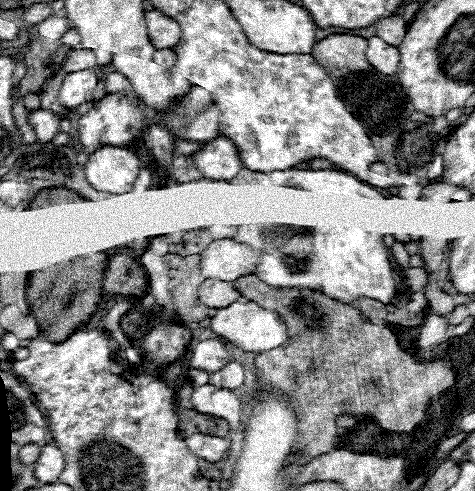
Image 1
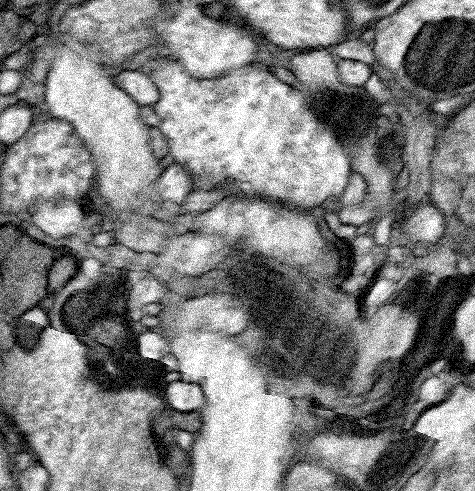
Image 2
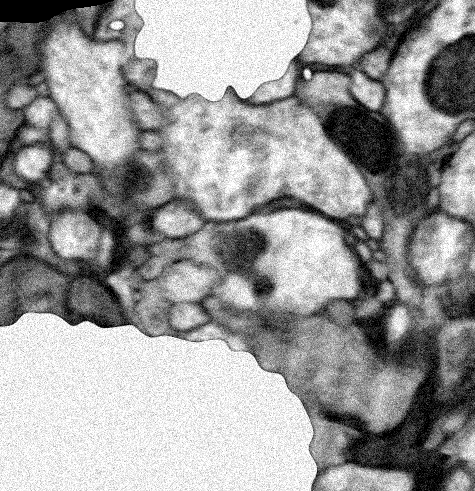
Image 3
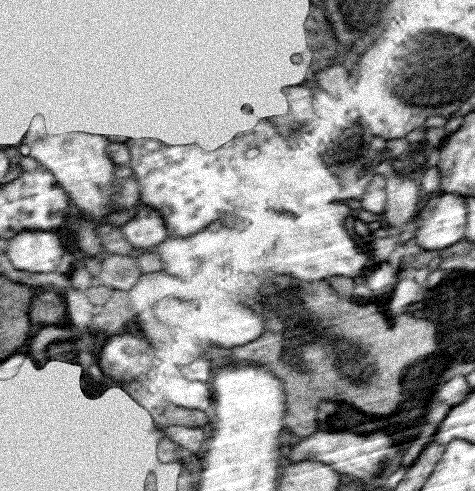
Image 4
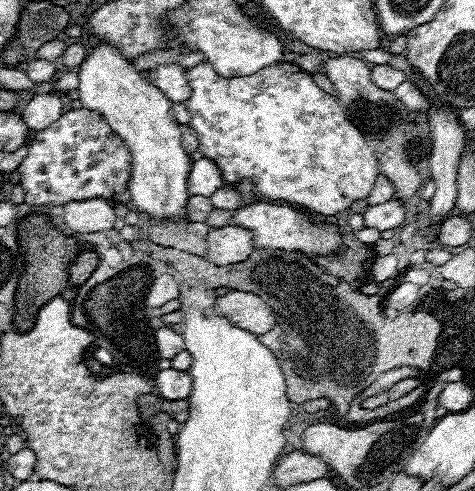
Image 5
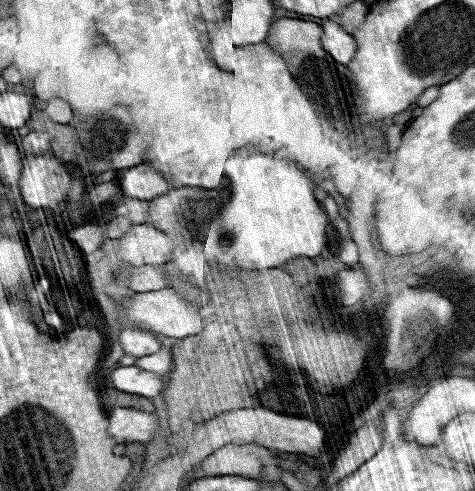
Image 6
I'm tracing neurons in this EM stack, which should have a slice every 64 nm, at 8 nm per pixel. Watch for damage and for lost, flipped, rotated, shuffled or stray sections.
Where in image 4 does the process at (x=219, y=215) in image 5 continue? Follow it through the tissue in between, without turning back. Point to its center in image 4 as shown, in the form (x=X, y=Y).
(x=151, y=263)

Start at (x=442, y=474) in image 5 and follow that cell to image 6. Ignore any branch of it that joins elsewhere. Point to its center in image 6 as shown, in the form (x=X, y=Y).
(x=458, y=395)

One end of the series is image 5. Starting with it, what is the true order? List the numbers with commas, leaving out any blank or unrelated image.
5, 2, 4, 1, 3, 6

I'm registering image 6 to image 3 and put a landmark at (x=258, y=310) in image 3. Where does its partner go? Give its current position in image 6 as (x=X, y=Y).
(x=220, y=256)

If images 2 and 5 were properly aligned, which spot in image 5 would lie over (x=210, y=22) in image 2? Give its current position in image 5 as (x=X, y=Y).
(x=244, y=21)

